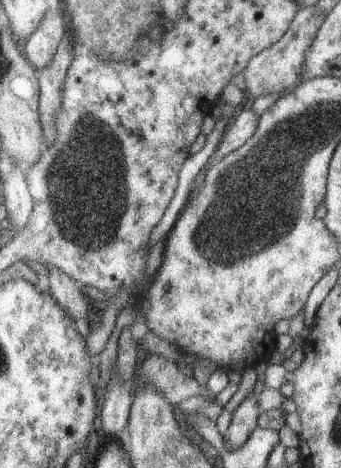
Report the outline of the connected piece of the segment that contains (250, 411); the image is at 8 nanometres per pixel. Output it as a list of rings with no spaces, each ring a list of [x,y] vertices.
[[[250,393],[234,412],[227,436],[223,437],[224,441],[229,442],[229,448],[226,450],[231,451],[242,446],[254,432],[257,418],[260,416],[257,400],[256,394]]]

